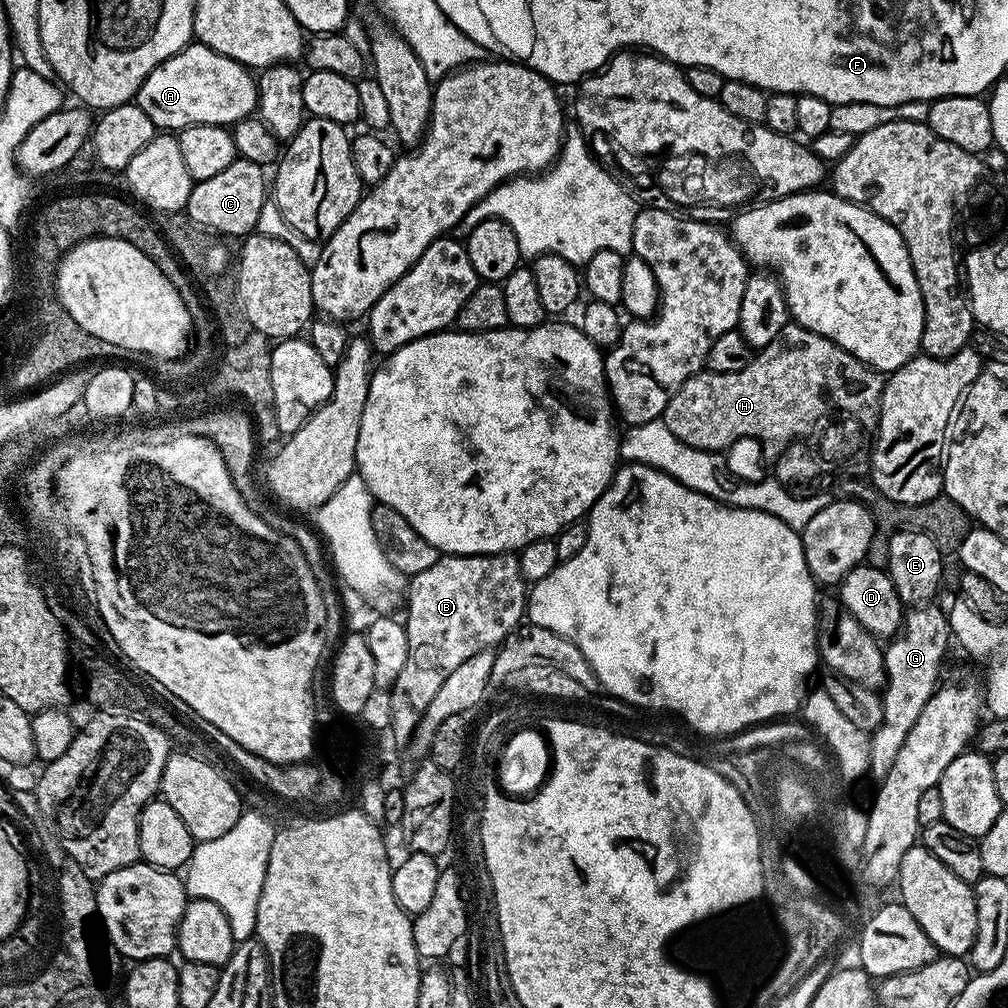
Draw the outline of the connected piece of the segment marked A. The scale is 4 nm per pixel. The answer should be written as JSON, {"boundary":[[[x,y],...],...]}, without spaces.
{"boundary":[[[190,42],[144,79],[134,103],[146,110],[146,118],[160,130],[179,130],[191,124],[235,126],[257,111],[258,80],[234,58],[226,58],[205,44]]]}

